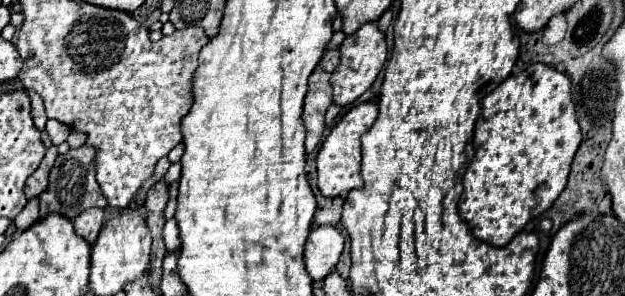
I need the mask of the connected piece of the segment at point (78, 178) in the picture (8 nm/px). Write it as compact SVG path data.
M78 147L78 149L70 149L68 153L56 157L54 167L50 171L48 187L38 197L40 217L46 217L48 213L60 213L60 215L66 215L70 221L74 221L74 217L80 215L80 211L84 211L84 209L108 205L102 191L100 191L98 181L94 177L92 155L94 155L94 151L90 147Z

